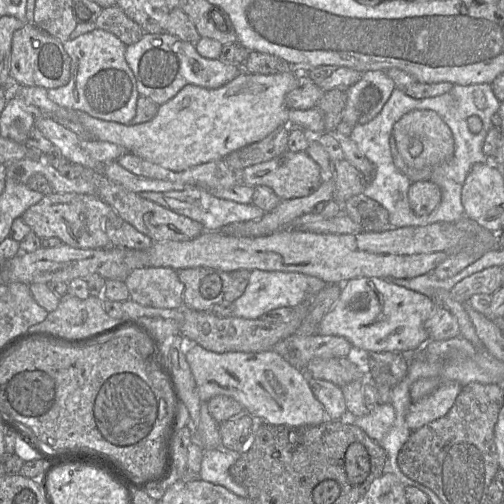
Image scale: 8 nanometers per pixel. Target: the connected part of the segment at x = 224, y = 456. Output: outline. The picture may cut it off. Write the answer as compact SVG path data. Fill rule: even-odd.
M222 448L204 450L199 478L223 486L239 497L249 498L247 490L236 483L229 473L229 468L236 461L236 455L237 452L226 451Z

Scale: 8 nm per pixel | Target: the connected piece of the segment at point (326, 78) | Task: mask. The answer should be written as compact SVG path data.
M321 65L311 68L308 76L327 92L334 88L348 89L360 80L362 73L344 66Z

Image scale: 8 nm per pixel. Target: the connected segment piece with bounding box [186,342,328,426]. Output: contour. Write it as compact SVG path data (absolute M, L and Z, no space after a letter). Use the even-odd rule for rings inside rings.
M186 342L186 360L202 402L218 395L228 396L239 402L257 421L274 425L314 426L328 419L310 388L308 375L291 366L273 349L256 353L216 353Z

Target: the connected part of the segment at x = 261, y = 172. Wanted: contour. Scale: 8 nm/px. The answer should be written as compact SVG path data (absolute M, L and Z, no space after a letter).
M286 150L269 161L244 168L240 171L240 179L247 186L270 187L283 200L306 197L313 193L321 184L321 172L319 165L306 152Z

